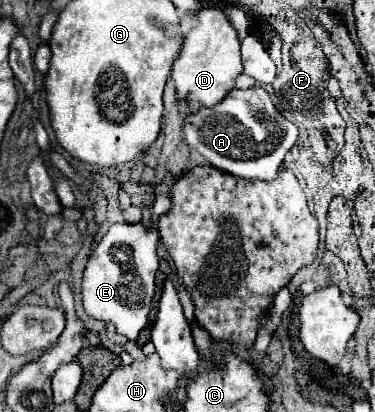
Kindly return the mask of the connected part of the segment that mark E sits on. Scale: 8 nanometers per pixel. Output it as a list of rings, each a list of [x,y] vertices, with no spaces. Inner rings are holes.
[[[141,221],[115,223],[109,227],[107,235],[97,243],[93,253],[87,257],[81,283],[83,307],[89,317],[113,323],[115,331],[125,335],[127,339],[137,339],[139,331],[147,323],[149,313],[143,313],[143,309],[151,309],[151,299],[155,293],[155,273],[159,269],[157,243],[159,233],[155,225],[145,227]],[[151,243],[155,243],[155,255],[149,253],[149,259],[139,259],[147,255],[143,251],[153,251]]]

